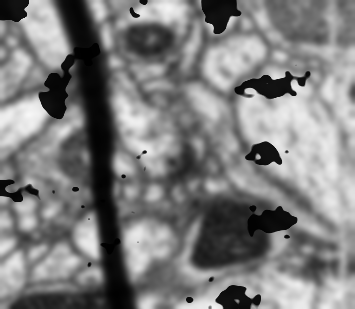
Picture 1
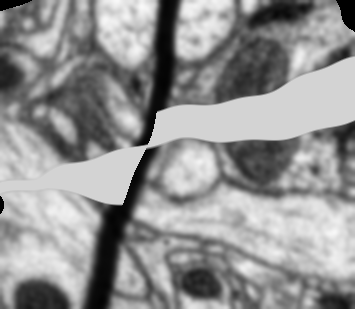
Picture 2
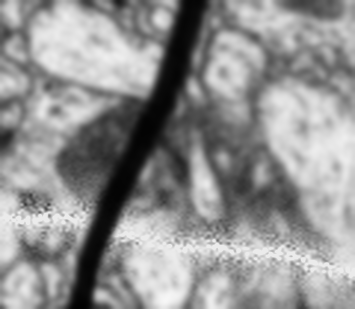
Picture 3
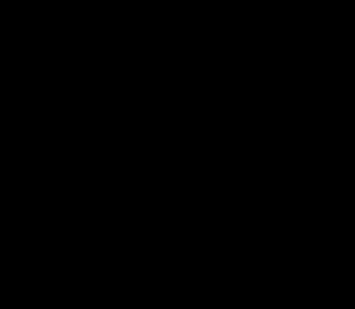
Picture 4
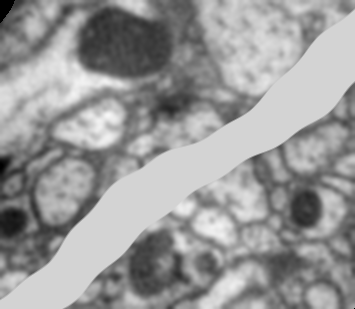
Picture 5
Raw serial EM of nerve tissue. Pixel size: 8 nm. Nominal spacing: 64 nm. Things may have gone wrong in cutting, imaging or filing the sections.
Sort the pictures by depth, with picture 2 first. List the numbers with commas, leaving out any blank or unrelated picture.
2, 3, 1, 5

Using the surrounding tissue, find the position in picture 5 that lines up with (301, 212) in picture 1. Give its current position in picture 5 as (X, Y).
(166, 7)

